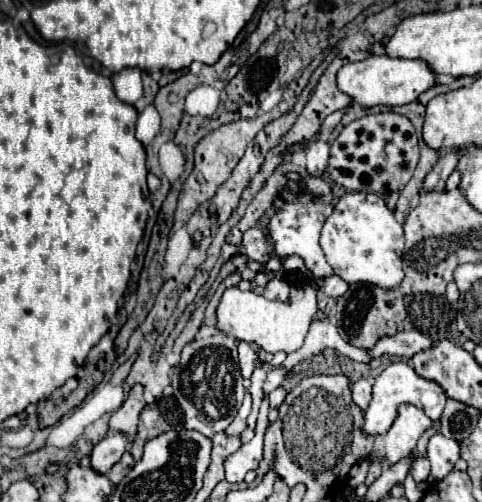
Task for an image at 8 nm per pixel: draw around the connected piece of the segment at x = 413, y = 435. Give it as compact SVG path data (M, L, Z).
M401 405L397 419L385 433L385 459L393 465L415 449L417 439L431 427L431 419L415 405Z

